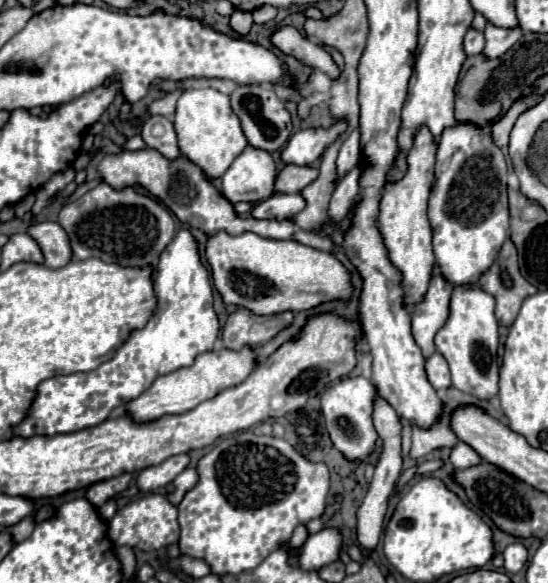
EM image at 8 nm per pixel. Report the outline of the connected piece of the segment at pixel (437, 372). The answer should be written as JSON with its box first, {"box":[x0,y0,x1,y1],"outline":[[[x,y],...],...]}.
{"box":[426,351,450,389],"outline":[[[436,351],[426,359],[426,375],[434,389],[448,389],[450,387],[450,371],[446,365],[446,359]]]}

